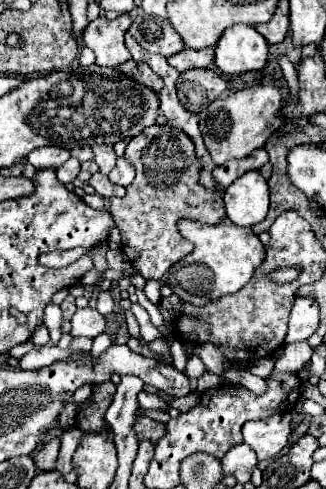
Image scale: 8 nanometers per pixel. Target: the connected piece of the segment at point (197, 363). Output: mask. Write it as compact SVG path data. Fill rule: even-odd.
M194 354L194 356L188 360L188 364L186 364L186 372L184 372L184 374L186 374L190 380L192 380L192 378L196 378L196 380L198 380L204 372L206 372L206 368L204 368L202 360Z

